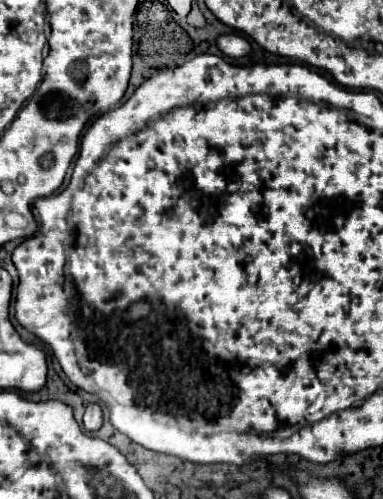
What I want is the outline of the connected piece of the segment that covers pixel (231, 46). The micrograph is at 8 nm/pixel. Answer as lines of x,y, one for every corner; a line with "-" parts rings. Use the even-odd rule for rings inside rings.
228,33
228,35
220,35
218,37
218,49
230,57
230,59
242,59
246,55
250,55
252,47
246,41
246,37
236,35
236,33

